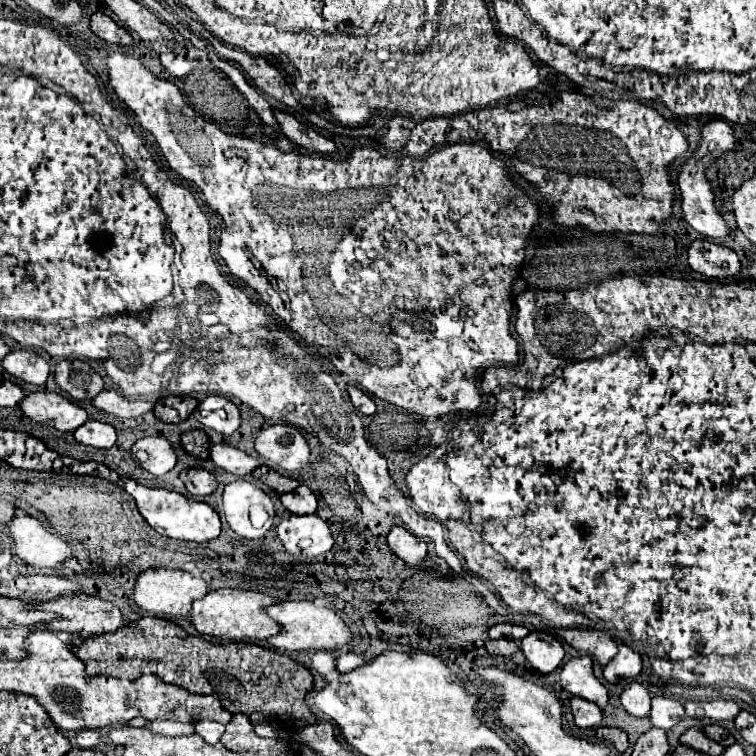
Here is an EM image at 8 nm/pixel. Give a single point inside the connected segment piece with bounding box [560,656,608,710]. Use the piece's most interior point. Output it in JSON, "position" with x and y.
{"position":[577,677]}

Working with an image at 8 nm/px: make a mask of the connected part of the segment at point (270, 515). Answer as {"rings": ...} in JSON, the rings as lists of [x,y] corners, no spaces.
{"rings":[[[236,480],[224,488],[224,516],[228,526],[242,538],[262,538],[274,522],[274,506],[266,492],[246,480]]]}

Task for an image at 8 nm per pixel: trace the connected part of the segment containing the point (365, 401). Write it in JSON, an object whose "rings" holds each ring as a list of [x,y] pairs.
{"rings":[[[348,386],[348,396],[350,396],[352,404],[354,404],[362,414],[370,416],[370,414],[376,412],[376,404],[374,404],[374,400],[372,400],[366,392],[362,392],[358,386]]]}

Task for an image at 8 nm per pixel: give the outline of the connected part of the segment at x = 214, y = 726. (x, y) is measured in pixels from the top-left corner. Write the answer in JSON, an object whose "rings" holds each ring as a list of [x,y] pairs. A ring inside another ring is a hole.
{"rings":[[[202,720],[194,724],[194,728],[196,728],[196,734],[200,734],[208,744],[220,742],[220,734],[224,732],[224,724],[214,722],[214,720]]]}

